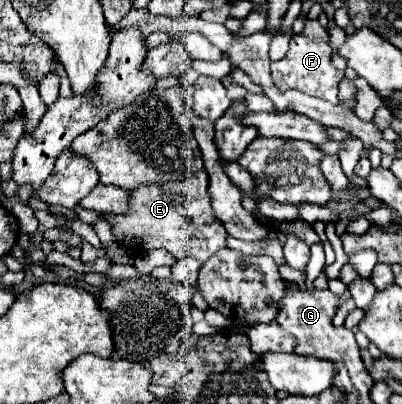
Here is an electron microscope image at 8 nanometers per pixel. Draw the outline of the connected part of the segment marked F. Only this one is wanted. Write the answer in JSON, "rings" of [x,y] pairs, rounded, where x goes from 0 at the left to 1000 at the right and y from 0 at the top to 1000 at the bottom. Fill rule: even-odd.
{"rings":[[[766,47],[746,87],[721,97],[721,121],[706,146],[677,156],[677,200],[697,225],[741,220],[766,235],[801,240],[811,250],[841,250],[841,205],[856,191],[856,176],[826,161],[826,116],[816,77],[786,52]]]}

